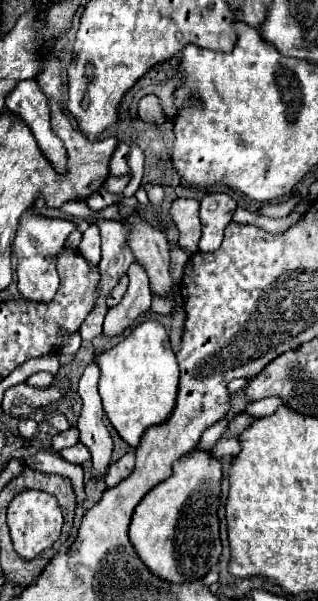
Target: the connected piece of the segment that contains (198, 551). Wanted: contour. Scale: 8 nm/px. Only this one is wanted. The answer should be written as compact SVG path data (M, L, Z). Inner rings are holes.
M192 448L172 464L172 476L154 486L136 506L130 524L130 542L142 562L160 578L180 584L202 580L222 554L220 542L220 482L222 464L210 450Z

